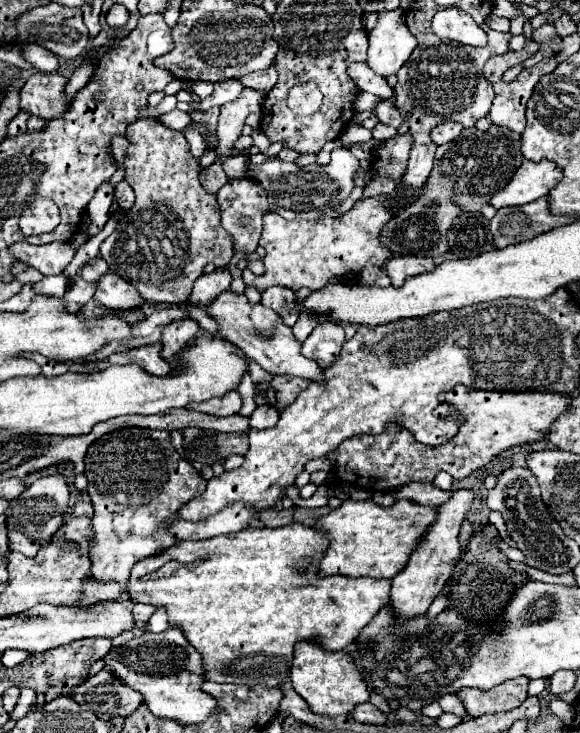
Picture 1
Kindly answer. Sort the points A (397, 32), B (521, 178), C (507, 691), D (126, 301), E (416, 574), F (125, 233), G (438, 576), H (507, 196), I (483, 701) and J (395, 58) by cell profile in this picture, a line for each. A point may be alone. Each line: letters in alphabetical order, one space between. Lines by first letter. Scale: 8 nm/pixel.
A J
B H
C I
D
E G
F

